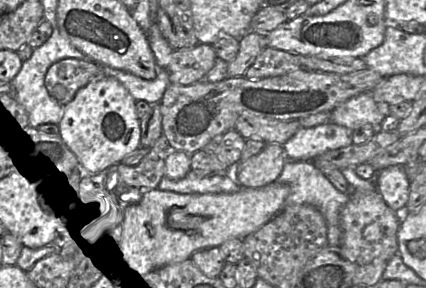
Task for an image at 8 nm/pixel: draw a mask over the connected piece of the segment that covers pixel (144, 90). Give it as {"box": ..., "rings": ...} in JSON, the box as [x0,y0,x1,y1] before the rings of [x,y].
{"box":[98,65,170,105],"rings":[[[104,65],[98,66],[106,76],[117,79],[135,101],[142,100],[151,105],[159,104],[166,88],[170,84],[168,73],[164,68],[157,68],[157,74],[154,79],[145,80],[119,69]]]}

